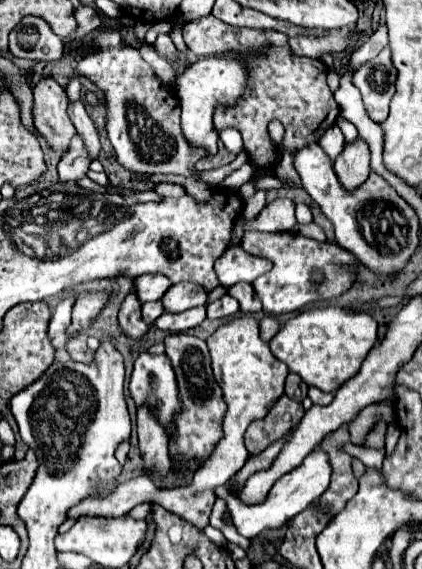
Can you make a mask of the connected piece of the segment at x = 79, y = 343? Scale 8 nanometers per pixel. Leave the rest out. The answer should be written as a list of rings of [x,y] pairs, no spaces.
[[[82,336],[82,338],[70,338],[70,340],[66,342],[66,350],[68,350],[68,354],[72,356],[72,360],[76,360],[76,362],[86,362],[86,364],[90,364],[92,358],[94,358],[94,350],[90,350],[90,348],[86,346],[86,338],[84,338],[84,336]]]

